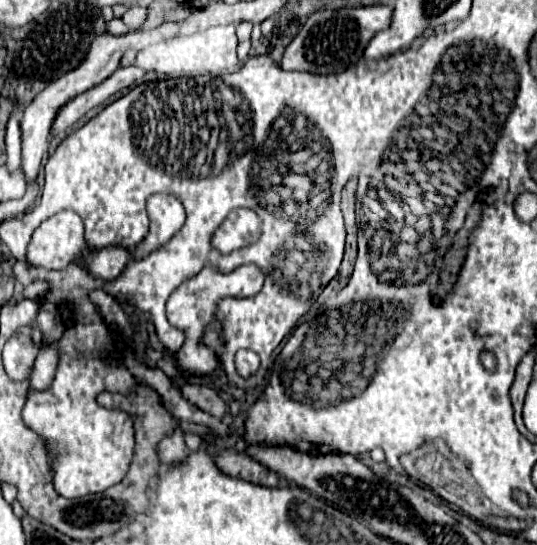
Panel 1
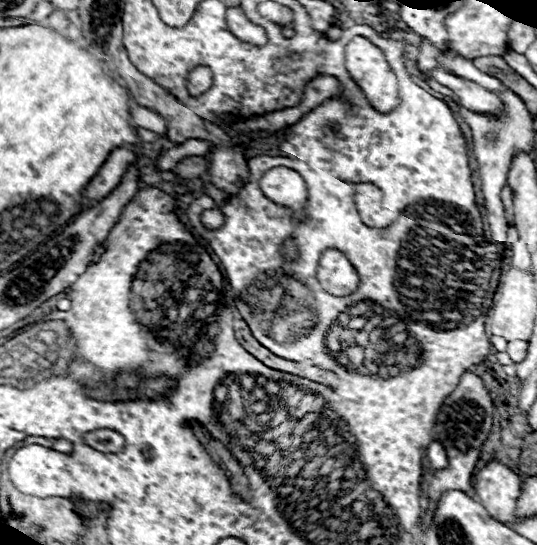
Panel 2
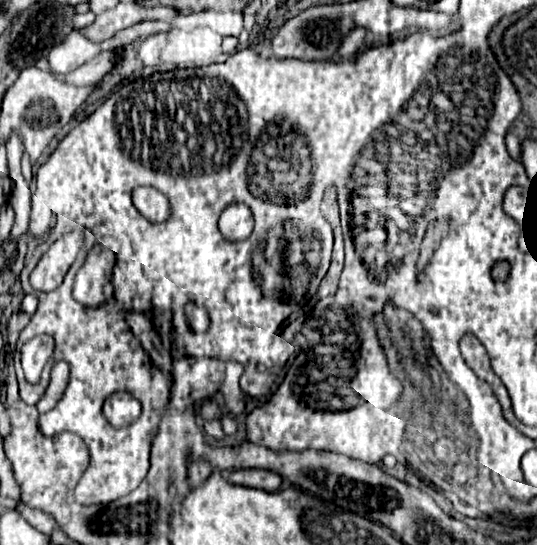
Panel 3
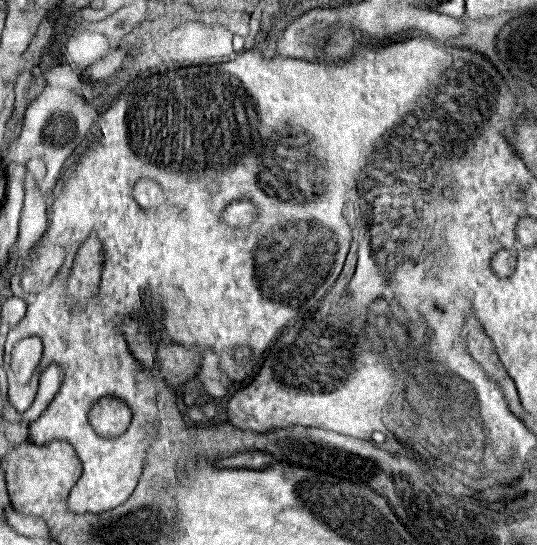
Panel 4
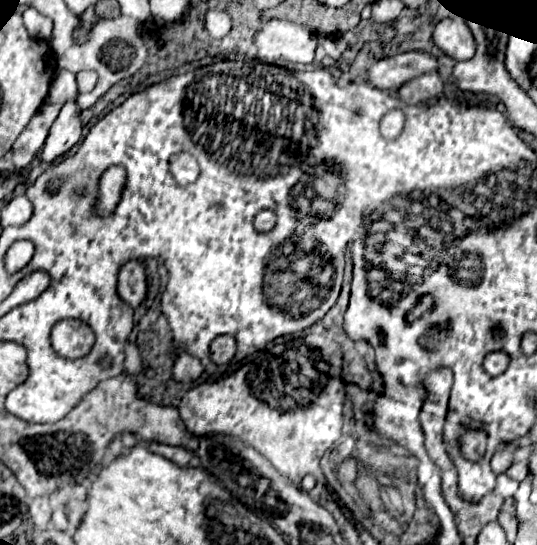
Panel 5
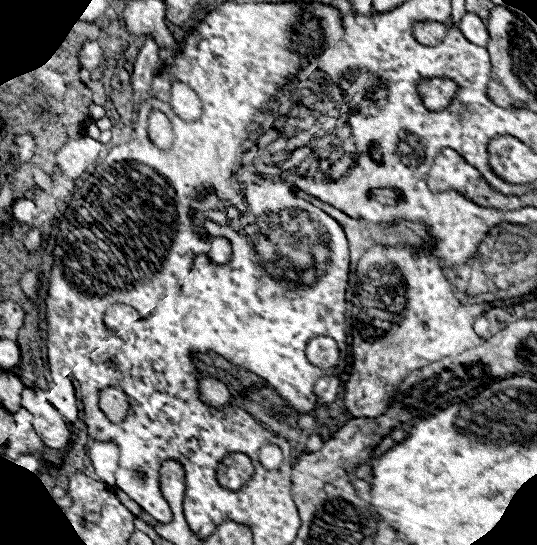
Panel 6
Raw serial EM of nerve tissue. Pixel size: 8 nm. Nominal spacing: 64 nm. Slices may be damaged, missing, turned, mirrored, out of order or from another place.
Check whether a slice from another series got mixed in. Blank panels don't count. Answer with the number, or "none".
none

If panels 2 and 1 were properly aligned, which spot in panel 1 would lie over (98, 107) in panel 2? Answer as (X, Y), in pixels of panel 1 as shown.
(194, 503)

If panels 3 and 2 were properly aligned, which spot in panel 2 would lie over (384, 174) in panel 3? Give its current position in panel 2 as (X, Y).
(313, 428)

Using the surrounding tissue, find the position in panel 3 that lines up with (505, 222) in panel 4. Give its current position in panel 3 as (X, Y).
(506, 230)

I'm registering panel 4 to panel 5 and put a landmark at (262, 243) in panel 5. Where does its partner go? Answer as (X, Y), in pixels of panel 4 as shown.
(245, 237)

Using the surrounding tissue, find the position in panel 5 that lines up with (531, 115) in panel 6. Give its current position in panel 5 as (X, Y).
(521, 428)

